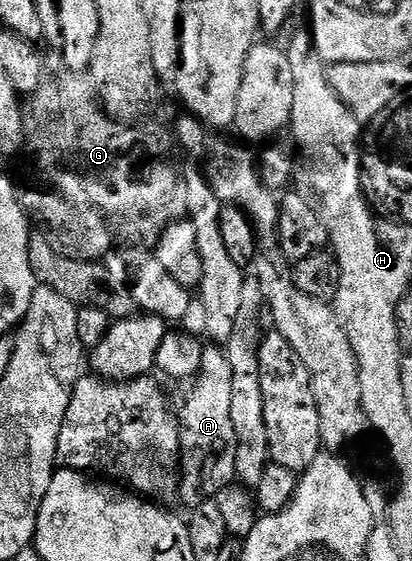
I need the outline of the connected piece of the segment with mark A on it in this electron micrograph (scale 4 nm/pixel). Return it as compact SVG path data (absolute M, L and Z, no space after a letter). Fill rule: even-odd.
M211 343L202 350L200 369L194 378L191 394L181 409L179 438L179 496L187 507L215 499L223 487L236 480L239 441L232 420L233 367L226 348ZM195 385L195 386L193 386Z

